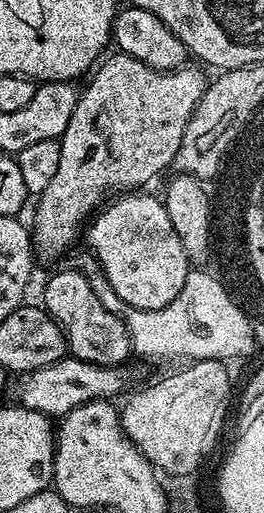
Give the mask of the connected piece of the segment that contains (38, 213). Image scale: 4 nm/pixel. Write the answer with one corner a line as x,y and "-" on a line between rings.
114,54
108,58
108,66
130,66
130,68
142,68
144,70
144,92
106,92
106,84
98,84
98,92
94,90
87,90
86,87
81,89
78,102
75,110
72,111
72,116
68,121
67,129
64,130
60,137
60,166
57,167
56,174
53,175
52,182
49,183
48,188
45,189
41,195
37,197
38,209
34,212
35,224
32,224
32,243
39,253
42,252
46,256
58,256
74,239
79,239
80,233
83,231
84,225
113,197
115,194
129,194
135,190
141,189
142,184
146,184
149,180
154,180
167,167
168,169
173,165
176,154
182,145
182,139
186,133
186,127
190,125
190,120
194,116
194,111
198,109
198,104
202,100
208,87
208,76
201,72
203,69
190,68
191,66
183,66
174,69
172,72
157,72
148,66
144,66
144,62
140,62
131,56
123,56
121,54

